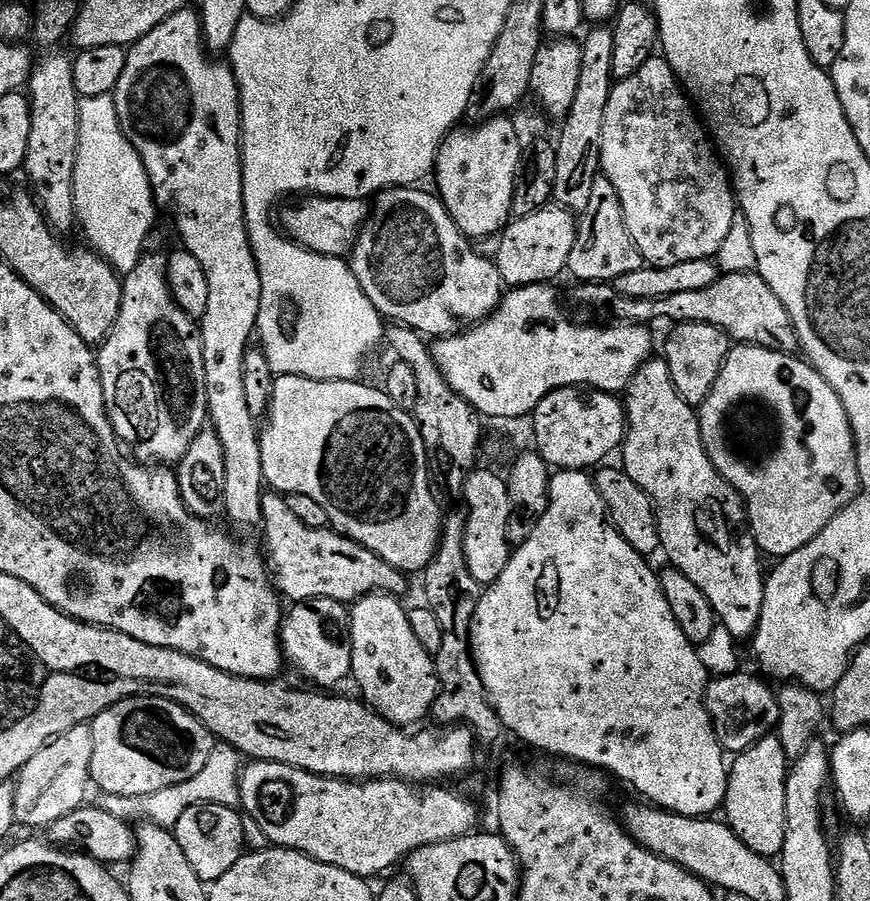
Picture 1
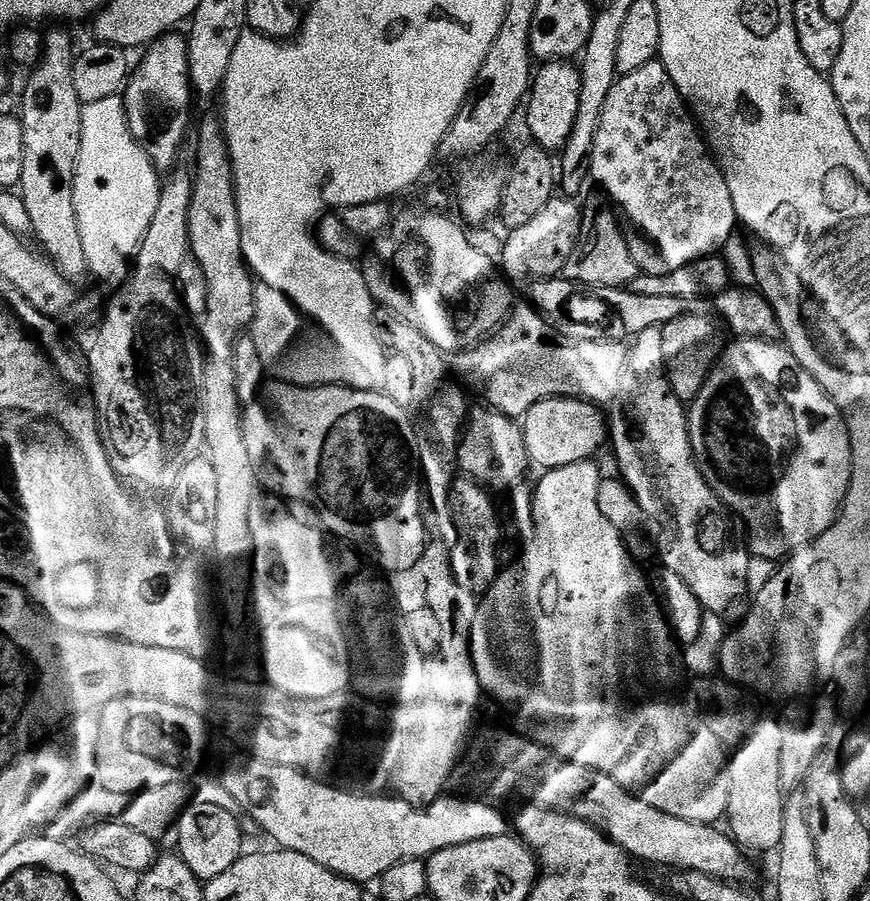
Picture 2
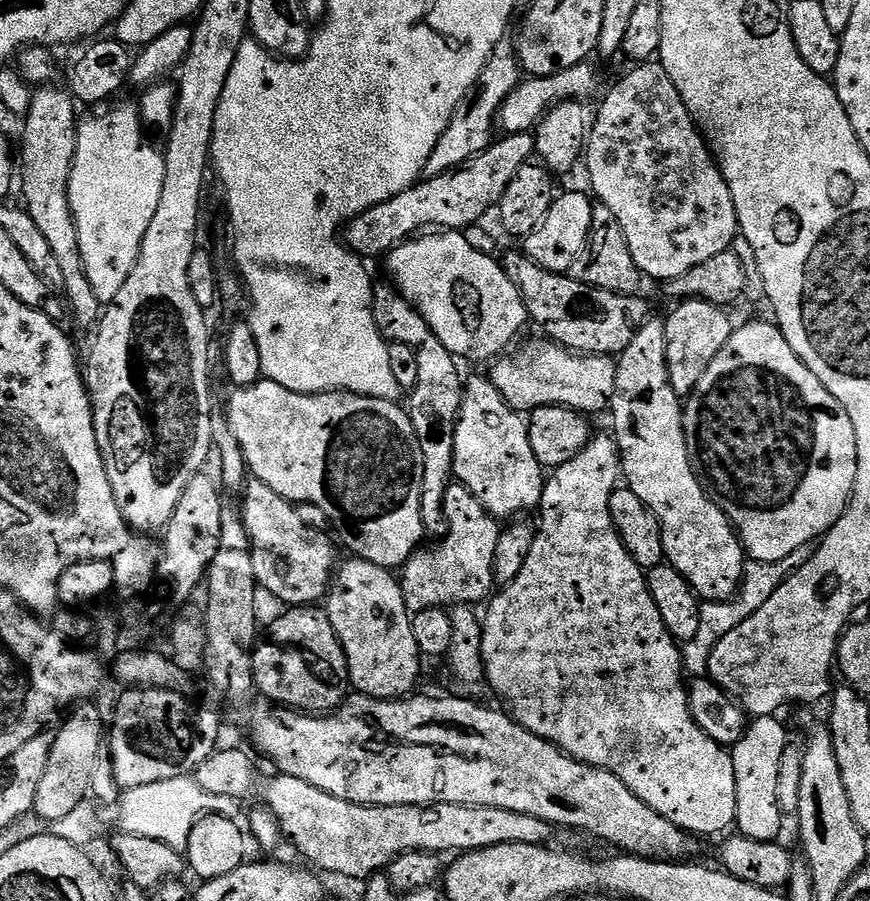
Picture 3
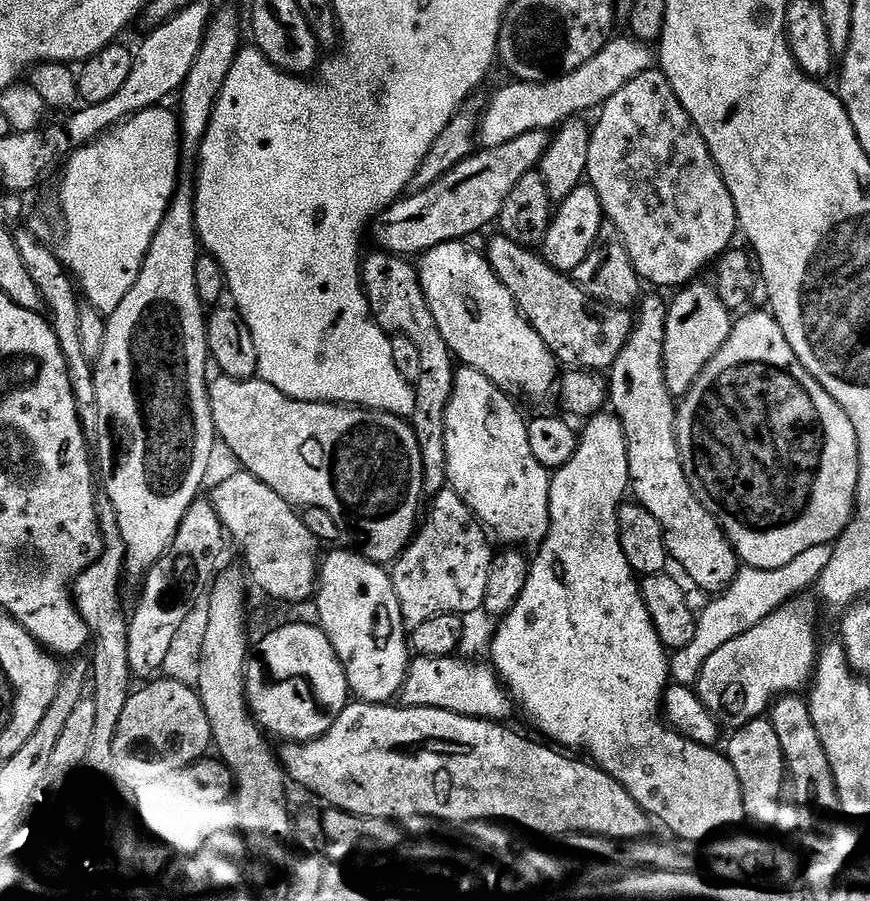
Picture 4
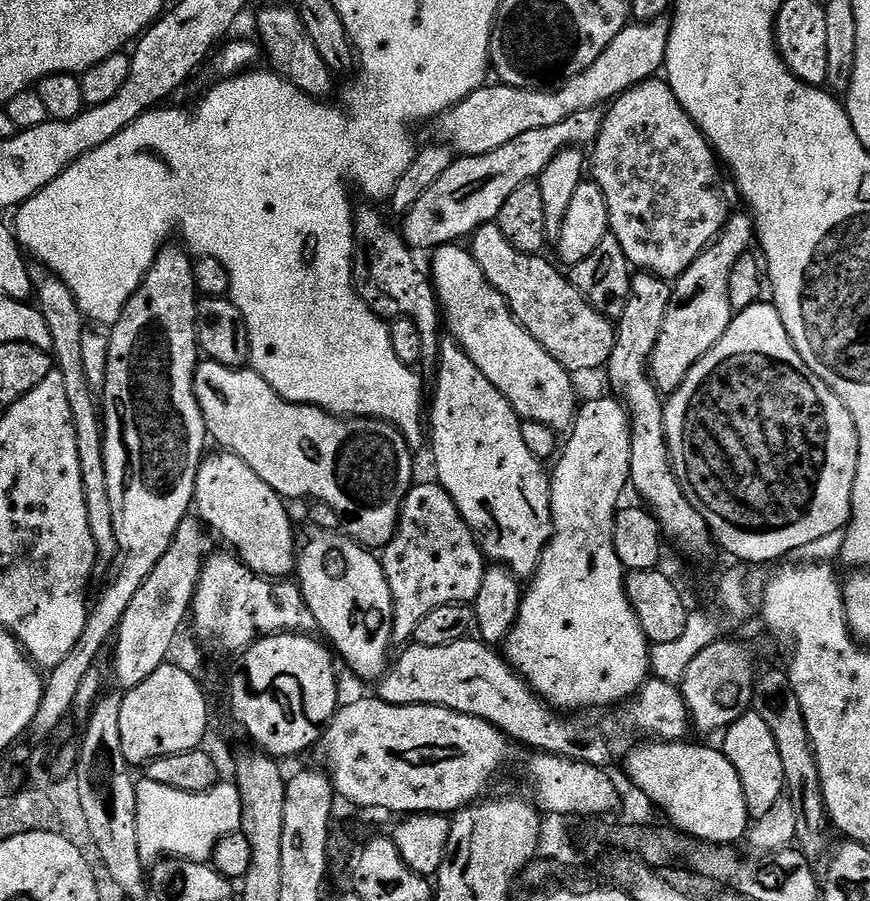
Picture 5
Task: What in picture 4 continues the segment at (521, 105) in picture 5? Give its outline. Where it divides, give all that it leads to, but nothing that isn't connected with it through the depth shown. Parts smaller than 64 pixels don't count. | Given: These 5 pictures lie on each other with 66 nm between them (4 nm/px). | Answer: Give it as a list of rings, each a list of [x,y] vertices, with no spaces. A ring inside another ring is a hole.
[[[625,34],[624,37],[613,38],[608,44],[598,50],[598,54],[594,54],[594,58],[590,58],[590,62],[578,66],[578,70],[574,70],[570,74],[560,76],[556,80],[547,80],[546,82],[511,82],[505,88],[500,88],[496,93],[491,93],[488,106],[484,110],[484,115],[480,118],[480,130],[478,140],[484,148],[497,148],[506,142],[514,142],[514,138],[519,138],[521,134],[527,132],[543,132],[545,130],[555,130],[564,123],[579,117],[581,114],[588,114],[593,110],[599,109],[610,98],[614,98],[614,94],[618,94],[618,90],[622,90],[622,86],[626,86],[626,82],[634,82],[634,78],[638,78],[638,74],[653,71],[654,68],[654,52],[652,52],[647,43],[642,40],[633,38],[631,35]]]

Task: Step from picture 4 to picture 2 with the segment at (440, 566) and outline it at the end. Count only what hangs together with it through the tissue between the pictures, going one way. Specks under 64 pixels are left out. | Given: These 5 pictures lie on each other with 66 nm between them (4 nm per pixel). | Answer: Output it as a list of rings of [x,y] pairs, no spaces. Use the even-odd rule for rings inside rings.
[[[471,478],[457,479],[454,485],[454,511],[460,526],[460,545],[452,555],[452,565],[460,585],[477,594],[487,592],[502,571],[500,512],[492,496],[489,489]]]

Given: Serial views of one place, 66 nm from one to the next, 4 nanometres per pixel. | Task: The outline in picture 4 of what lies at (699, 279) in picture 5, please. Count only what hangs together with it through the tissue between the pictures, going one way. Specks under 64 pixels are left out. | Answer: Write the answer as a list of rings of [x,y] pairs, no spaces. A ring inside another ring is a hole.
[[[693,282],[671,297],[664,339],[664,377],[673,397],[683,398],[730,338],[734,316],[711,283]]]

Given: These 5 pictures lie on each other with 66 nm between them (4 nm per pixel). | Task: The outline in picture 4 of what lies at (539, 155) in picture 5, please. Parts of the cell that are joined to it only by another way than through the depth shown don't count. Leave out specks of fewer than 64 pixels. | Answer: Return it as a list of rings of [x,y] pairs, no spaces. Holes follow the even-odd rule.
[[[547,131],[527,132],[514,138],[514,142],[473,152],[461,164],[454,166],[454,170],[434,182],[434,186],[405,195],[379,213],[375,221],[376,240],[380,243],[377,245],[398,256],[412,258],[439,244],[472,238],[468,236],[482,231],[487,224],[495,225],[506,198],[510,198],[510,190],[518,186],[518,178],[537,171],[549,139]]]

